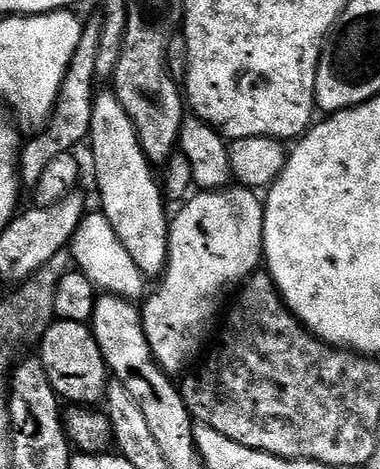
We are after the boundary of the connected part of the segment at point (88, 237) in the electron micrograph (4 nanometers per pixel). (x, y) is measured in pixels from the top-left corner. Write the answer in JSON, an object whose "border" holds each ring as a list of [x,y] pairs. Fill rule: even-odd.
{"border":[[[101,211],[94,212],[85,215],[71,240],[70,256],[73,263],[103,293],[113,294],[117,298],[125,298],[131,302],[139,301],[137,299],[140,297],[143,299],[148,290],[144,273],[134,264],[130,252],[127,252],[125,245],[114,232],[108,218]]]}

